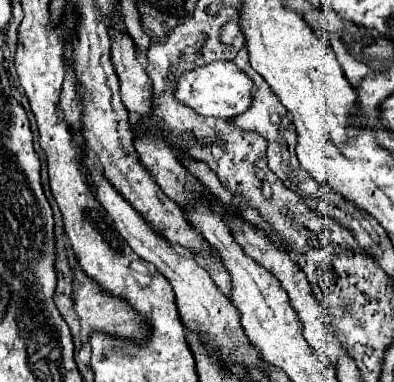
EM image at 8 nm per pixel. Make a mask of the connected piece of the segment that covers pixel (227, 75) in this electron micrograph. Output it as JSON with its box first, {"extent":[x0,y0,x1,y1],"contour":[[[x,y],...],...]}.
{"extent":[173,60,253,118],"contour":[[[219,60],[211,62],[199,68],[193,68],[185,72],[173,90],[173,96],[179,104],[189,106],[201,116],[213,116],[213,118],[233,118],[245,110],[251,102],[251,92],[253,92],[253,82],[249,80],[247,74],[243,74],[233,62]]]}

